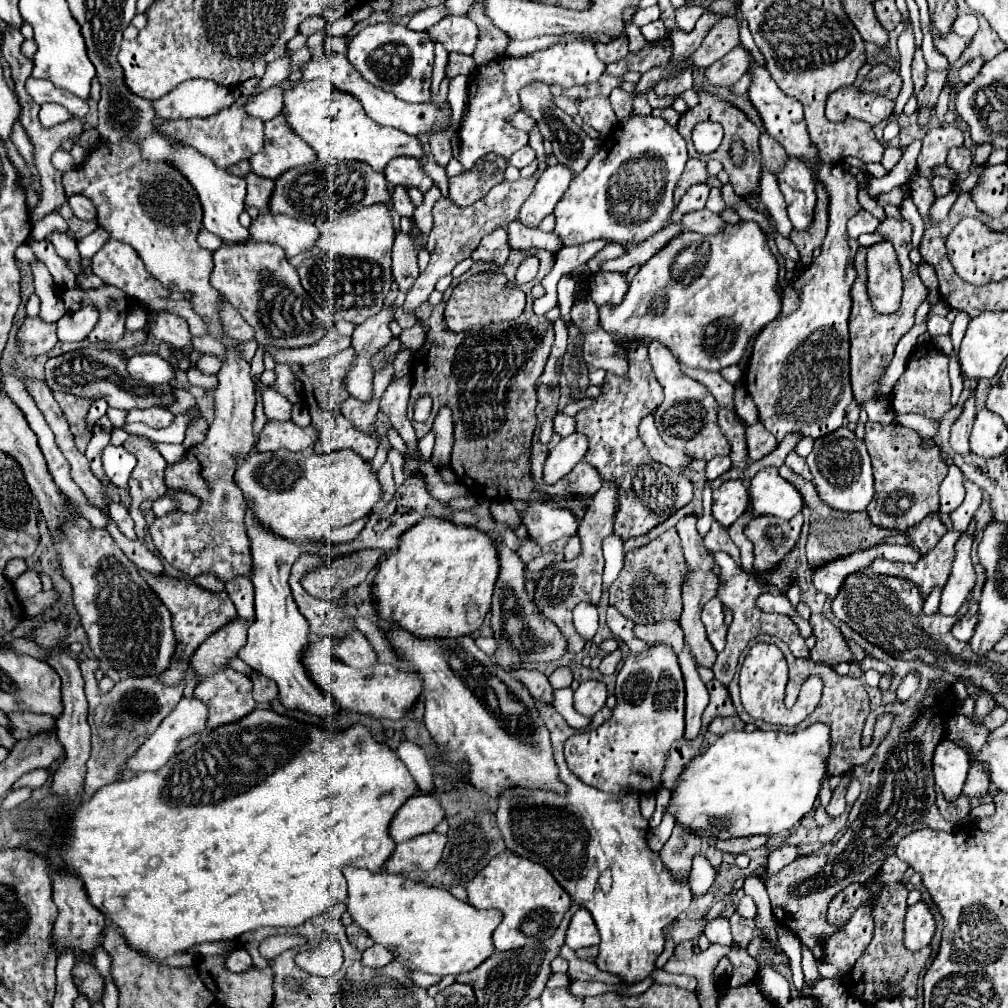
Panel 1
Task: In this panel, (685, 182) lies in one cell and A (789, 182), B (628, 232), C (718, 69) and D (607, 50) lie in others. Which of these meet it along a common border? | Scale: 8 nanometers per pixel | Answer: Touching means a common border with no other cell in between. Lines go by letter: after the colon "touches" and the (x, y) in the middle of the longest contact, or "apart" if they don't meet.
A: apart
B: touches (679, 180)
C: apart
D: apart

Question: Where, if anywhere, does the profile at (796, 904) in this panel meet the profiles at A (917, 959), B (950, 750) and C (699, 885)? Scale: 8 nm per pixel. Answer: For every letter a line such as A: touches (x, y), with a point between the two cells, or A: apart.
A: touches (848, 885)
B: touches (932, 762)
C: apart

